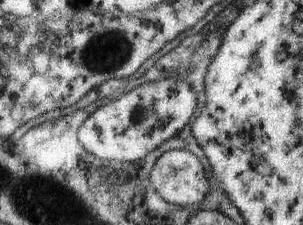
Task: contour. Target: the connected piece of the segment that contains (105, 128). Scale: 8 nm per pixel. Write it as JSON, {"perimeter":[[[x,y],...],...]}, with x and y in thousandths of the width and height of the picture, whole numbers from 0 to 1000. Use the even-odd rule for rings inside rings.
{"perimeter":[[[525,351],[472,369],[432,396],[426,413],[399,422],[393,440],[360,449],[353,467],[307,493],[267,547],[254,582],[254,627],[287,680],[307,680],[314,698],[432,724],[432,707],[472,698],[479,680],[531,644],[545,618],[578,600],[624,538],[637,484],[644,484],[644,422],[611,360]],[[518,458],[525,458],[525,520],[512,493]]]}

